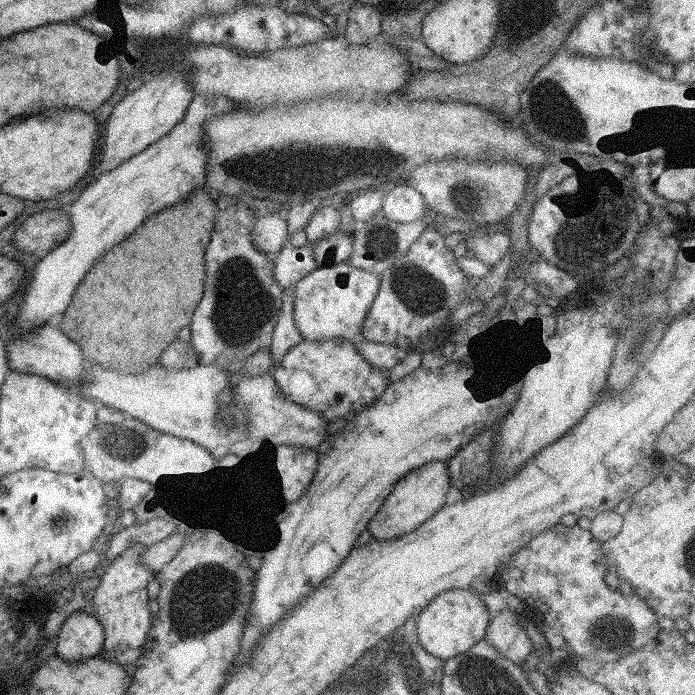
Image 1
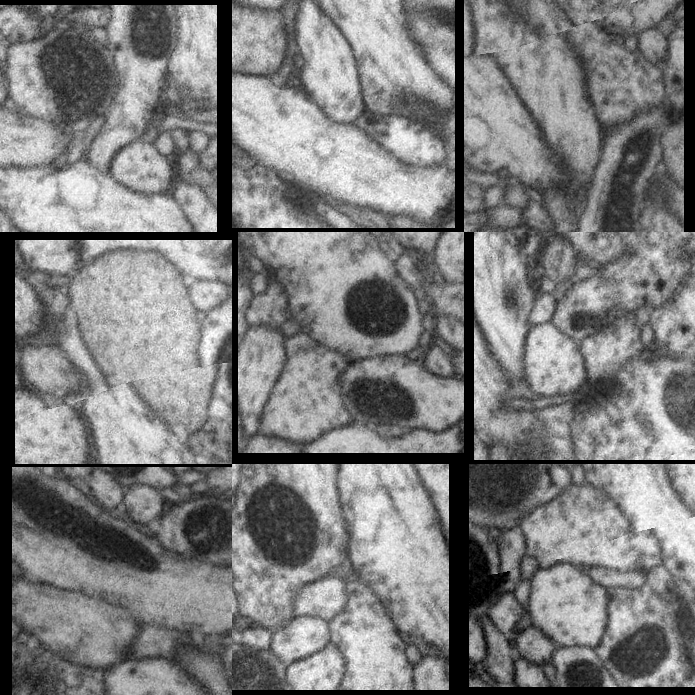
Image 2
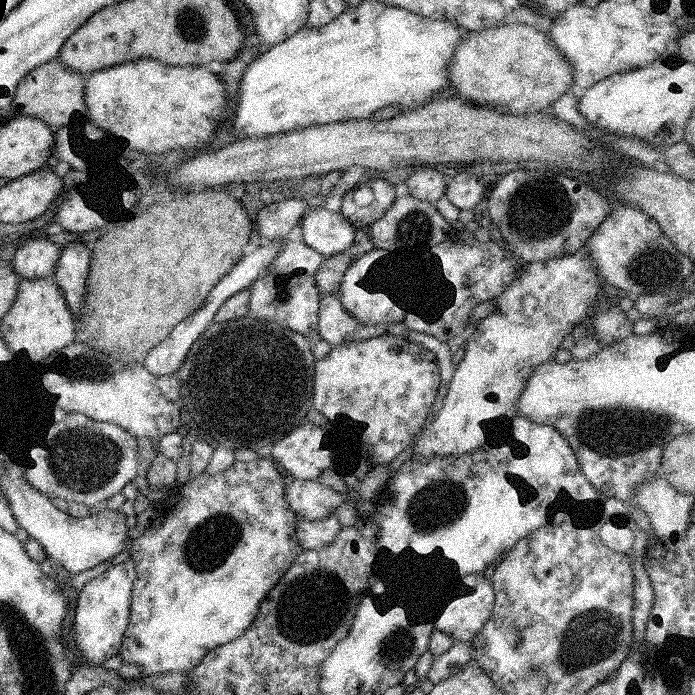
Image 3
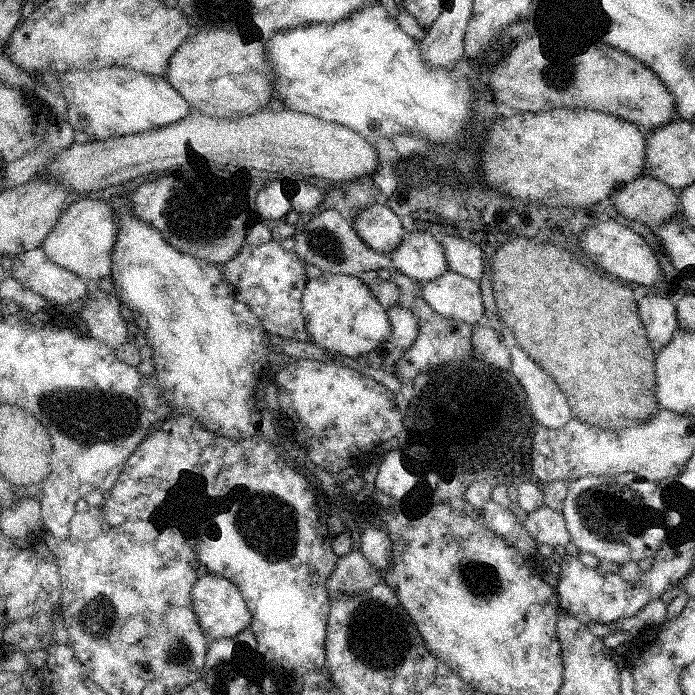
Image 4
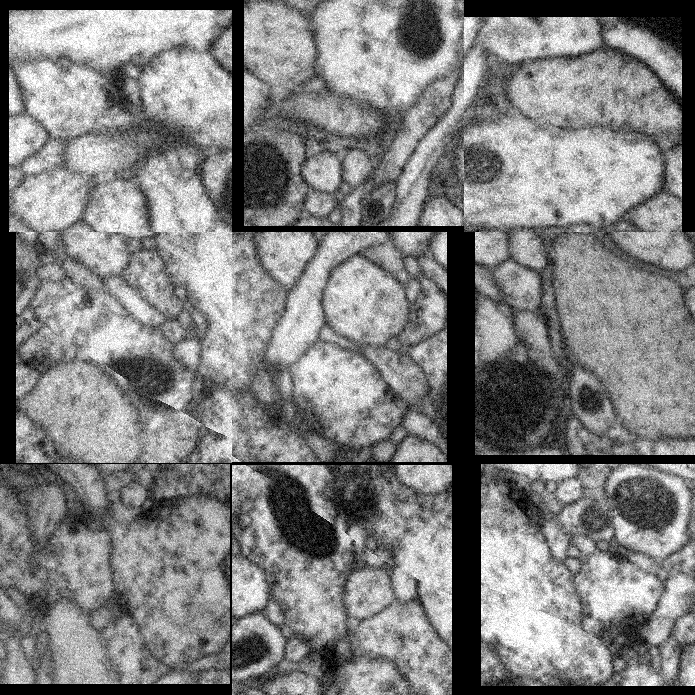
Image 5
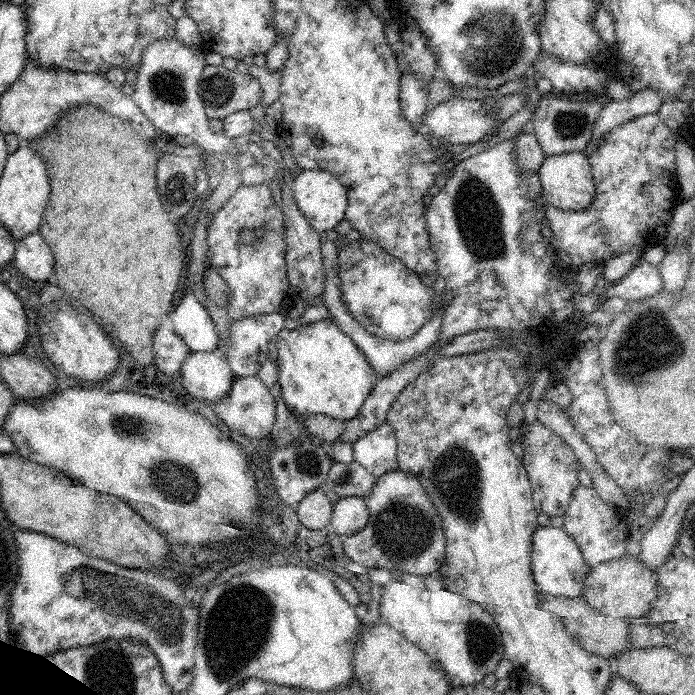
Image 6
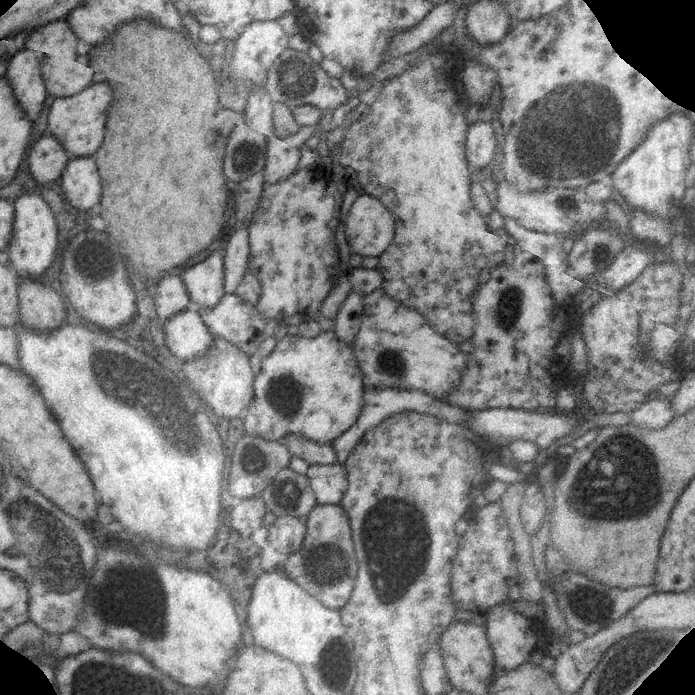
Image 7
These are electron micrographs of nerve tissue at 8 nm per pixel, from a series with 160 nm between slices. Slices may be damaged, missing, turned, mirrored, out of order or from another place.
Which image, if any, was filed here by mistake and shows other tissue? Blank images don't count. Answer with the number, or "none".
none

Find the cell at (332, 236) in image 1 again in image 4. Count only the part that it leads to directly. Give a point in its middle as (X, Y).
(420, 256)

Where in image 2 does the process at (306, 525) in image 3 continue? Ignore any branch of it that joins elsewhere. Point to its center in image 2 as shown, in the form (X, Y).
(323, 598)

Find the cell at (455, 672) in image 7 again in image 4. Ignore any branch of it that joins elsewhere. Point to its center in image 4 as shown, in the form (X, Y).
(87, 234)

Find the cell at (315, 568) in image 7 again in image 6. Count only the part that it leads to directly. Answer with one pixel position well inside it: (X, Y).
(401, 531)

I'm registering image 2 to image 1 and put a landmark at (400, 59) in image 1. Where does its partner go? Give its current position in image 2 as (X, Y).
(83, 636)

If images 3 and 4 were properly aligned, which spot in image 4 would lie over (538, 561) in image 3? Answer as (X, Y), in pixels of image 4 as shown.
(155, 559)

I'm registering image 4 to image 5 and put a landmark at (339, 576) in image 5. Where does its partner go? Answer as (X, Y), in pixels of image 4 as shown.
(313, 583)

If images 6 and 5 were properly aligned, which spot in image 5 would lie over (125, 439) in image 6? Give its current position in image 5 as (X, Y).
(532, 186)

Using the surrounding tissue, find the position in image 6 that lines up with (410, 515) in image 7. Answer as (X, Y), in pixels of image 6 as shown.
(460, 452)

